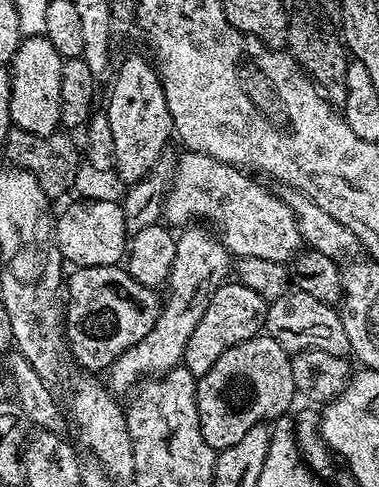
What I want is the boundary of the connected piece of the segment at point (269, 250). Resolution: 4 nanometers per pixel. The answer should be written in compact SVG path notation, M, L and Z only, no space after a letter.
M185 151L182 154L173 177L171 173L165 195L163 217L170 226L208 223L212 232L237 259L255 256L289 263L302 252L303 240L297 217L277 193L268 193L263 186L256 185L248 177L250 174L238 166L225 165L206 153Z

